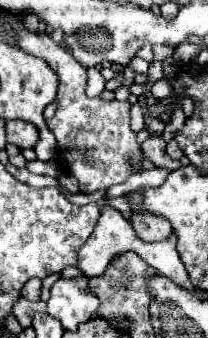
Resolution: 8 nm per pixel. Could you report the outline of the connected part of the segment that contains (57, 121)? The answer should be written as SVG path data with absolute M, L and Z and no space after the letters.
M26 29L18 31L18 47L26 53L44 59L50 69L58 75L58 109L56 115L46 121L48 129L58 141L58 161L74 175L80 183L82 193L94 193L108 189L112 185L124 183L130 175L142 171L144 153L136 139L136 133L130 129L130 103L128 101L106 101L102 97L90 99L86 95L86 67L80 65L70 51L62 49L46 33L32 33Z

